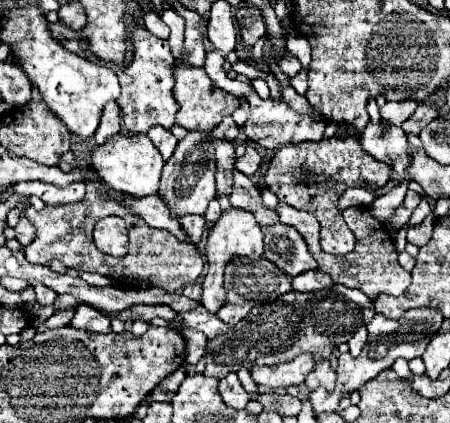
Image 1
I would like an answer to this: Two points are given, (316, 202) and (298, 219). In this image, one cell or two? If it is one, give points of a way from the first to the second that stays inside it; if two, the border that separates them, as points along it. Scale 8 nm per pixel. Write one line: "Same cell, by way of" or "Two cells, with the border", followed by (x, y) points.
Two cells, with the border (280, 201), (293, 206), (293, 208), (297, 208), (297, 210), (304, 210), (312, 214), (318, 220), (320, 245), (323, 252), (341, 255)

